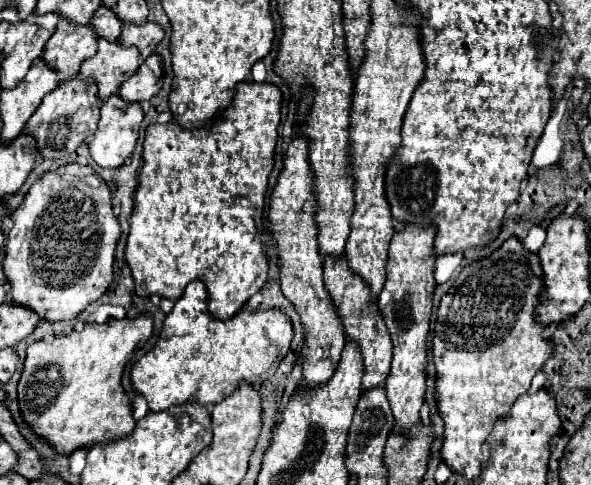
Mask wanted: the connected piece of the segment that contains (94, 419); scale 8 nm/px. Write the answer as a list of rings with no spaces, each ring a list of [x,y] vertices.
[[[137,315],[135,319],[109,319],[105,323],[85,323],[83,329],[73,329],[69,335],[55,337],[51,343],[37,341],[27,347],[25,367],[19,379],[19,407],[27,423],[35,427],[59,453],[73,453],[79,447],[113,441],[129,435],[135,429],[131,397],[121,385],[121,377],[133,351],[143,347],[153,335],[153,317]]]

